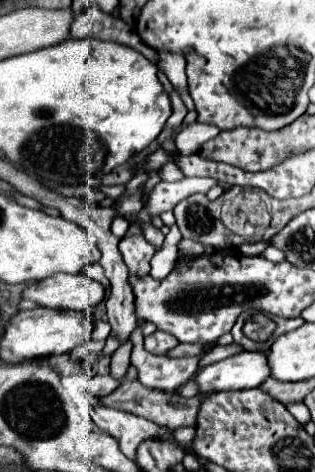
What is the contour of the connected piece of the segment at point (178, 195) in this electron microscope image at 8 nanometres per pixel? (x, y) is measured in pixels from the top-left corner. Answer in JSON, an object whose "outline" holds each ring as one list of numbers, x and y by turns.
{"outline":[[182,178,182,180,176,180,176,182,160,182,154,186,154,190,150,192,150,200,148,204,142,208,140,212,136,214,140,222,151,222,150,216,160,216,164,210,172,210,180,200,196,194,196,192,208,192,214,184,220,184,220,182,214,182,212,178]]}

